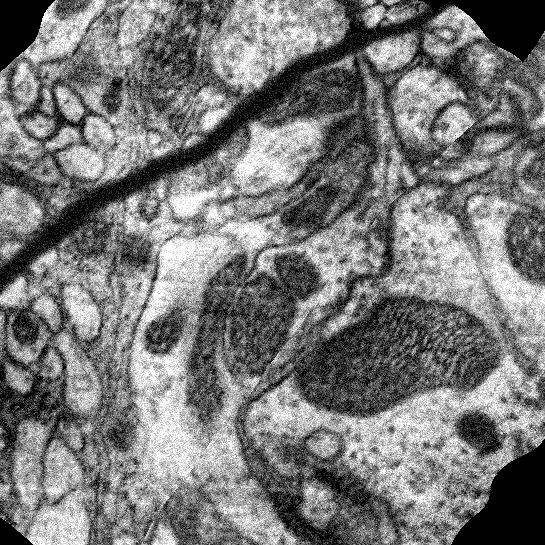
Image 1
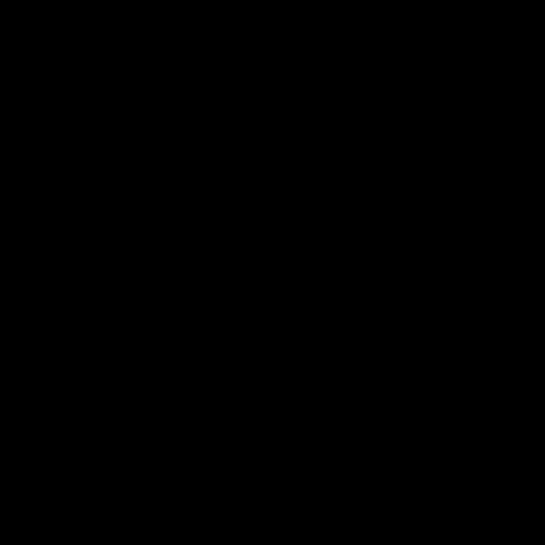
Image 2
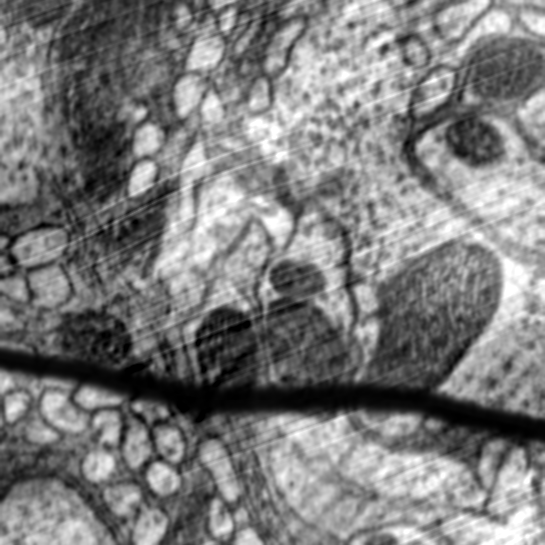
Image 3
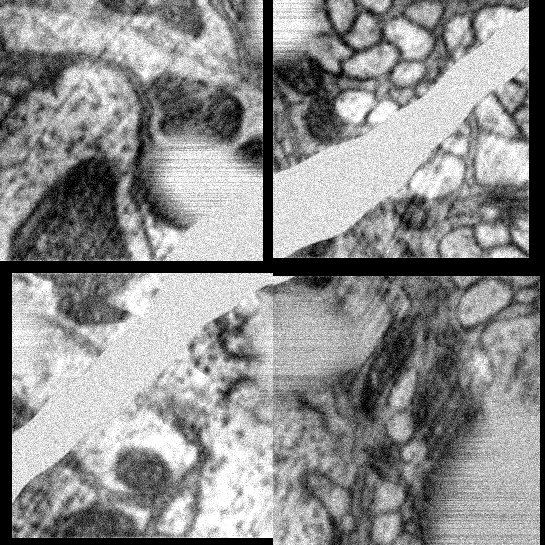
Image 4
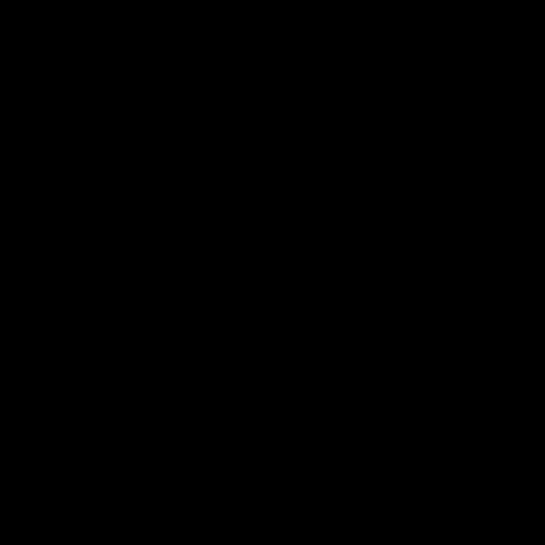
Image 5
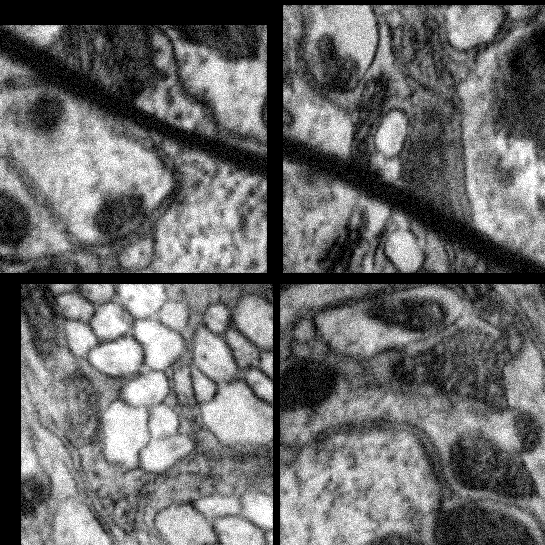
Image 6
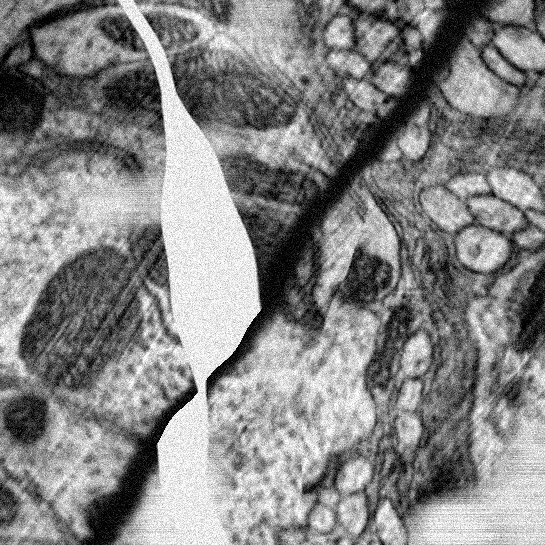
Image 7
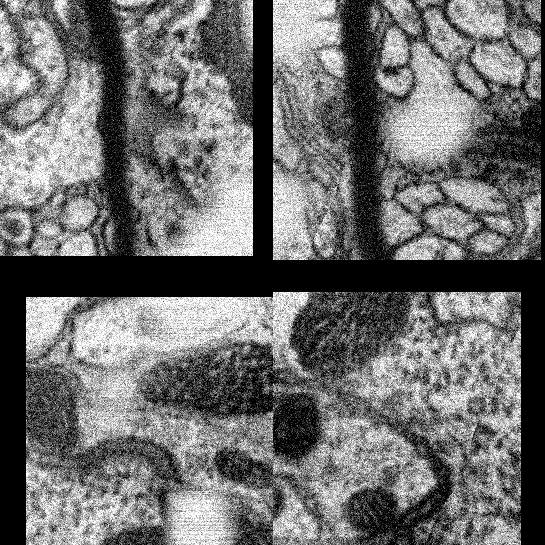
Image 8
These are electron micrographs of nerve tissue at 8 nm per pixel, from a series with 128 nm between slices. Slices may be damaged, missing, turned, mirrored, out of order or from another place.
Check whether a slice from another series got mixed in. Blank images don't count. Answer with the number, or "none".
none

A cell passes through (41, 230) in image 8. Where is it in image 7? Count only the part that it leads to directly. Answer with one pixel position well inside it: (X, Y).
(330, 498)

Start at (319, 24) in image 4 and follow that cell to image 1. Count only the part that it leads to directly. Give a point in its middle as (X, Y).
(51, 364)

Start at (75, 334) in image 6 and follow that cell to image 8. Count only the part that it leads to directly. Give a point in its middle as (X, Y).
(338, 62)

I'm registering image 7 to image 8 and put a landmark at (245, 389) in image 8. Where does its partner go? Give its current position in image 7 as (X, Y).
(232, 108)

